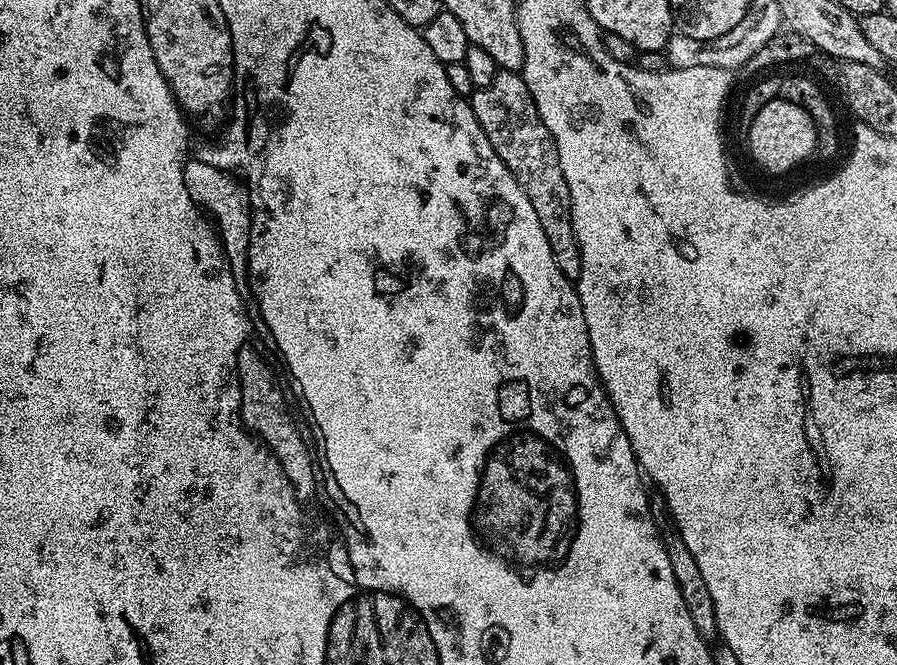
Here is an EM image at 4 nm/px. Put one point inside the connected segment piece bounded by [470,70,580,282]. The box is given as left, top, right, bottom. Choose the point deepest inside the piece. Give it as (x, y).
(506, 110)

